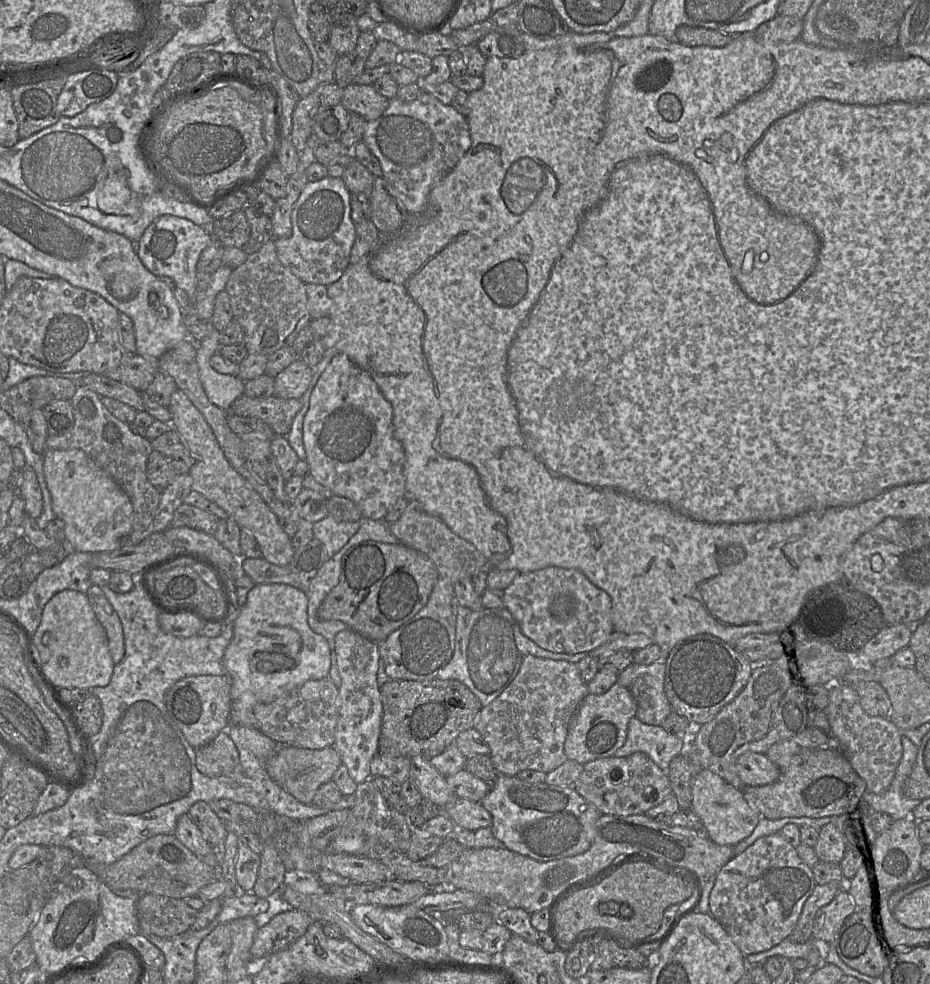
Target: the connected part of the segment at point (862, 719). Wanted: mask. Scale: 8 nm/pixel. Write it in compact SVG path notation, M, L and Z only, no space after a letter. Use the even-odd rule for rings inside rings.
M848 684L830 685L829 704L824 711L829 719L834 745L840 749L856 773L866 782L866 790L872 793L886 792L903 755L903 731L888 717L867 714L860 704L858 693Z

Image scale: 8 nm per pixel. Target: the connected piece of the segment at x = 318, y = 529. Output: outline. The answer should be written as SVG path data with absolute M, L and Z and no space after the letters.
M331 515L312 525L313 535L325 548L326 559L333 557L358 531L361 520L338 521Z

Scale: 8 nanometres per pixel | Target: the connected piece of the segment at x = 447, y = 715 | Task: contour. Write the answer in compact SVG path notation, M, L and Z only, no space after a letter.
M390 680L380 688L383 705L381 733L378 753L390 757L411 757L415 755L431 759L443 753L454 743L458 735L474 727L482 709L480 700L463 683L457 680Z

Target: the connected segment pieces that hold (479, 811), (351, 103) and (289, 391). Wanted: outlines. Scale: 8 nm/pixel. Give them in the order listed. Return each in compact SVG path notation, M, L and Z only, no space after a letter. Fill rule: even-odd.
M457 797L449 806L443 807L443 812L457 827L467 830L491 827L492 816L480 802Z
M350 84L343 87L341 104L350 112L360 114L367 122L379 118L391 99L380 94L372 85Z
M296 358L274 378L274 395L282 399L300 399L313 377L313 367Z

